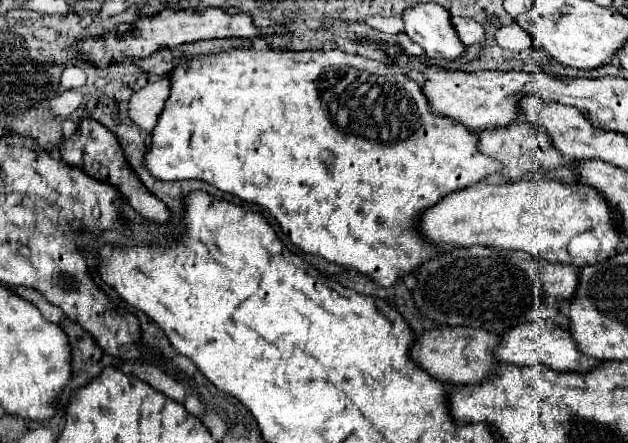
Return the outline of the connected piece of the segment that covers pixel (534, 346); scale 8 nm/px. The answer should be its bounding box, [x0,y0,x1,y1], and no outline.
[494,320,598,372]

